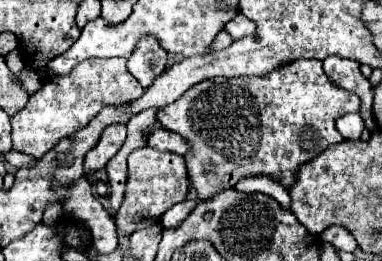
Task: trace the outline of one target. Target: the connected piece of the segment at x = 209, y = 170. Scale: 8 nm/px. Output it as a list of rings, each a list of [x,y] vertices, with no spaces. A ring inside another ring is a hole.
[[[299,59],[259,77],[207,79],[187,89],[187,93],[183,93],[179,101],[159,109],[157,119],[165,129],[175,131],[183,139],[191,141],[191,153],[187,153],[185,157],[189,179],[197,191],[199,201],[207,201],[215,193],[231,189],[241,179],[253,175],[267,175],[279,181],[285,187],[285,191],[289,191],[295,183],[295,173],[301,165],[315,159],[329,145],[343,141],[343,135],[335,129],[335,121],[343,113],[359,111],[359,105],[361,101],[355,93],[345,91],[329,81],[321,61]]]

